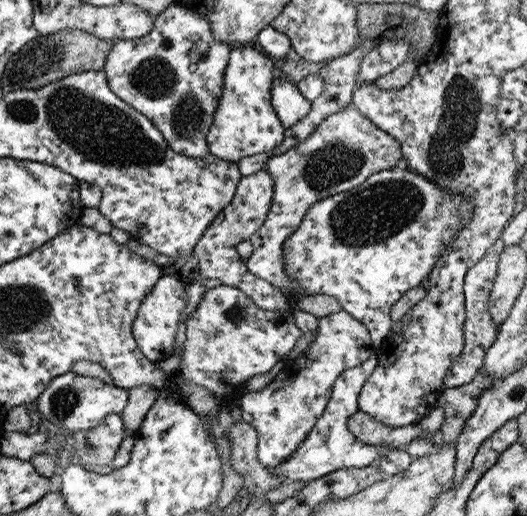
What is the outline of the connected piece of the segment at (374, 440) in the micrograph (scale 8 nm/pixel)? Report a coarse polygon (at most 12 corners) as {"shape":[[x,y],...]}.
{"shape":[[359,409],[347,427],[360,443],[405,447],[423,433],[414,423],[387,427]]}

